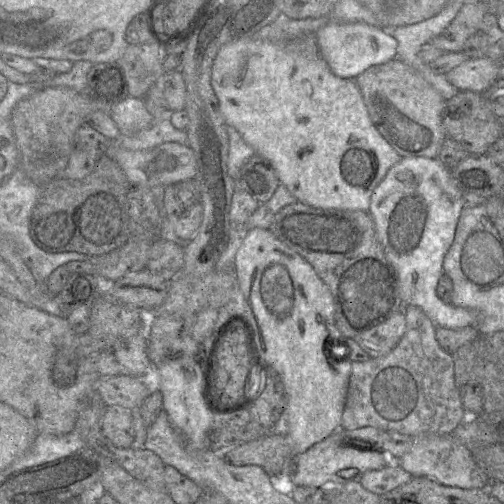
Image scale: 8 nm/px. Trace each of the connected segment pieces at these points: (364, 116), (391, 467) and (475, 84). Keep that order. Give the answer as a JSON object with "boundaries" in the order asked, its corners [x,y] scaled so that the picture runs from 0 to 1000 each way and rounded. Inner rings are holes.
{"boundaries":[[[[605,69],[591,77],[577,77],[562,87],[532,83],[506,73],[446,85],[437,93],[423,121],[419,167],[433,194],[437,218],[448,246],[466,254],[510,308],[524,312],[536,321],[548,341],[554,363],[573,377],[587,393],[587,401],[599,401],[639,415],[730,419],[740,379],[760,357],[770,337],[798,315],[756,270],[736,240],[706,161],[665,149],[637,113],[625,69]]],[[[778,917],[752,933],[728,935],[714,952],[730,974],[760,984],[780,970],[815,954],[819,944]]],[[[968,113],[931,117],[885,147],[911,181],[972,185],[988,161],[990,123]]]]}

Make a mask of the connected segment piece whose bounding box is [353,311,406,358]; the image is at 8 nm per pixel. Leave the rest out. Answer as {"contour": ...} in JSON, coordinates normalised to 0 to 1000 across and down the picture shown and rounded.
{"contour":[[[796,617],[764,639],[706,665],[700,673],[736,710],[750,710],[770,702],[792,681],[804,655],[806,629]]]}

